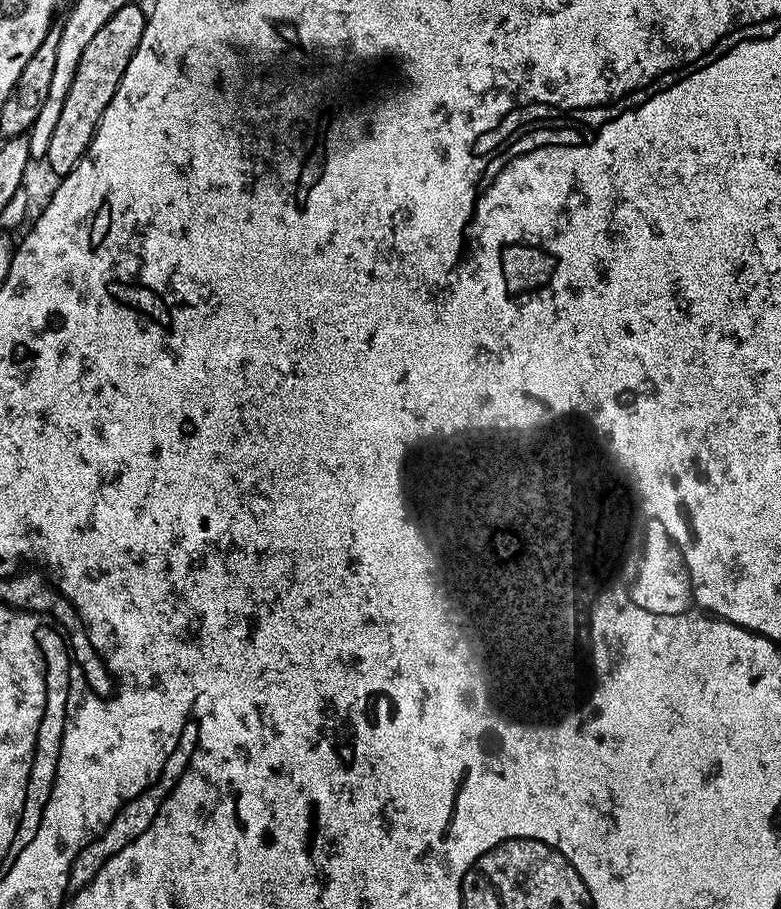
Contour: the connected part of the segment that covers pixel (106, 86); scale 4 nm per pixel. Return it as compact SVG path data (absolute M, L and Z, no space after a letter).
M133 2L122 6L94 39L82 50L82 59L78 61L78 72L74 74L74 82L70 82L70 94L66 94L66 102L62 102L62 115L54 126L54 135L50 138L50 146L46 150L44 160L56 178L70 175L78 166L78 162L86 154L94 134L98 130L98 122L110 106L110 98L114 98L114 90L118 90L118 82L122 82L122 74L126 74L126 66L130 66L130 58L134 58L134 50L138 50L138 42L142 42L142 30L148 17Z

